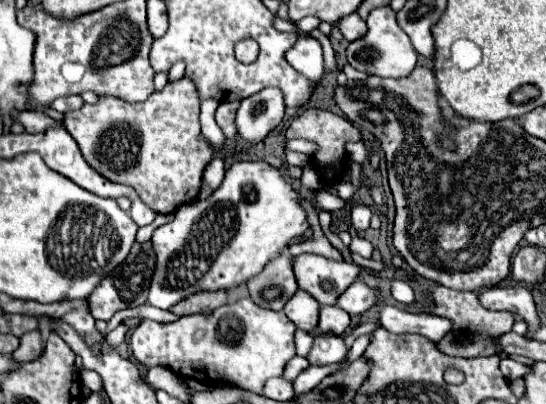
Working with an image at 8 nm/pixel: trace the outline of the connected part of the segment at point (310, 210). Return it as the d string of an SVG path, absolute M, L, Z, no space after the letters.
M300 198L300 204L302 208L306 210L308 214L308 222L310 222L310 228L312 228L312 238L310 240L304 240L300 244L292 244L290 246L290 254L292 256L298 256L298 254L304 254L304 252L310 252L310 254L320 254L324 258L330 258L330 260L338 260L342 262L342 254L338 248L334 248L330 244L330 240L324 236L320 224L318 224L318 214L316 214L316 208L312 206L312 202L308 198Z

